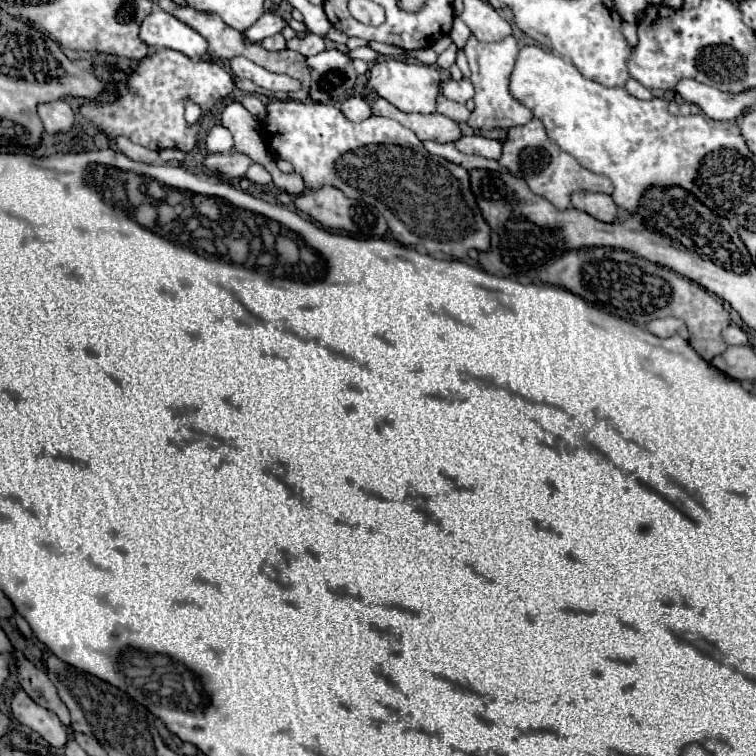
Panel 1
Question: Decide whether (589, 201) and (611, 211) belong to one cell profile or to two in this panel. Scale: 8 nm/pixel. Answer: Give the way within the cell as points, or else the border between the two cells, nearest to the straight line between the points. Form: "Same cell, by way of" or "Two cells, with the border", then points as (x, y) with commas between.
Same cell, by way of (600, 203)

